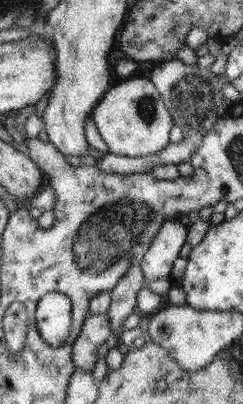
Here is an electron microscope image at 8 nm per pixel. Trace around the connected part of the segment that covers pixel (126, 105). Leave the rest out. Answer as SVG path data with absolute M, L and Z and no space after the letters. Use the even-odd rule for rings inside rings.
M130 77L110 86L91 115L109 152L118 156L139 157L162 151L170 143L170 129L175 124L158 89L142 77Z

